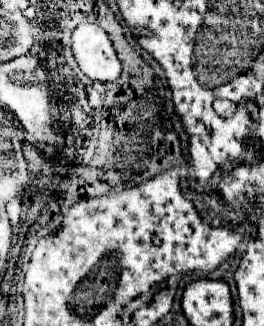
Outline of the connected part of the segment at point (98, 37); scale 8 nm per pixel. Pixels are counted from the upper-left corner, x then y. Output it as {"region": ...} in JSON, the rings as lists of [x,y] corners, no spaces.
{"region":[[[84,23],[76,27],[72,33],[72,51],[78,67],[92,79],[114,81],[122,73],[122,63],[112,39],[100,25]]]}

